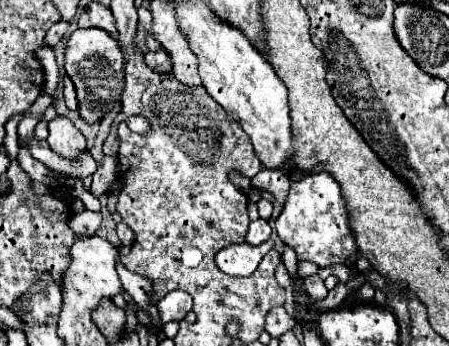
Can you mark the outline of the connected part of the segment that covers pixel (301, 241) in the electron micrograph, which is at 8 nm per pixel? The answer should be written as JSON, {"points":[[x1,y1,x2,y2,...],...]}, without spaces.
{"points":[[326,172,304,176,302,180,292,182,284,212,278,216,274,226,280,240,294,248,298,260,308,260,322,268,344,262,346,256,358,250,346,220,346,202,340,196,340,186]]}

